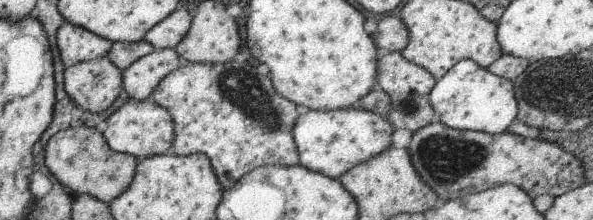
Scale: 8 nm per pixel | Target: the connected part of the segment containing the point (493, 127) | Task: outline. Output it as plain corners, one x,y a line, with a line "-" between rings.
469,60
459,61
443,77
435,81
428,98
436,113
435,119
438,119
441,124
451,129
497,134
504,132
517,116
517,105
513,97
511,82
503,77
492,75
487,69
481,68

